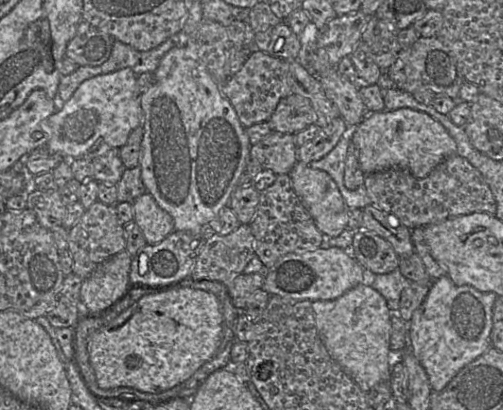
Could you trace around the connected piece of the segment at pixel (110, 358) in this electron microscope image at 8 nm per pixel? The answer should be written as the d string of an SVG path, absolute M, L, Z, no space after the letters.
M172 284L154 288L103 327L93 323L89 331L89 356L98 386L103 389L129 387L161 393L189 379L217 353L223 338L223 314L219 295L193 287Z

